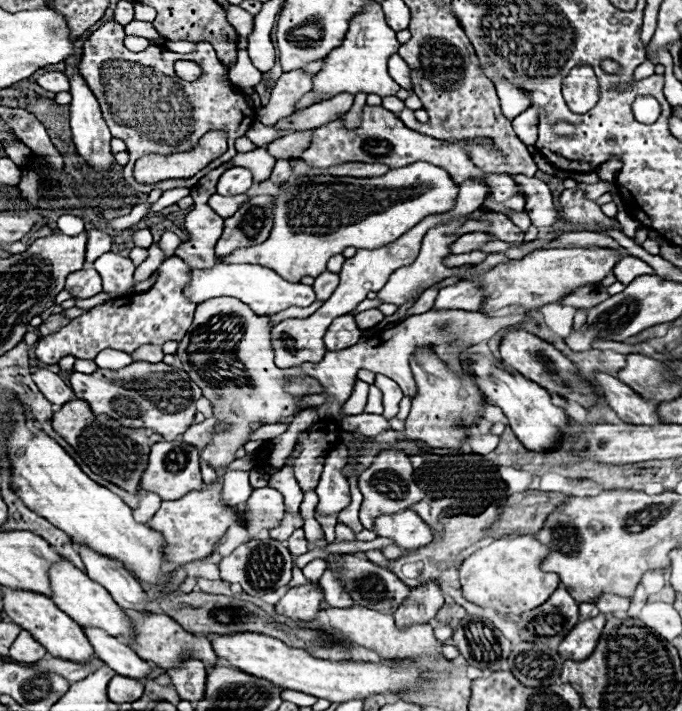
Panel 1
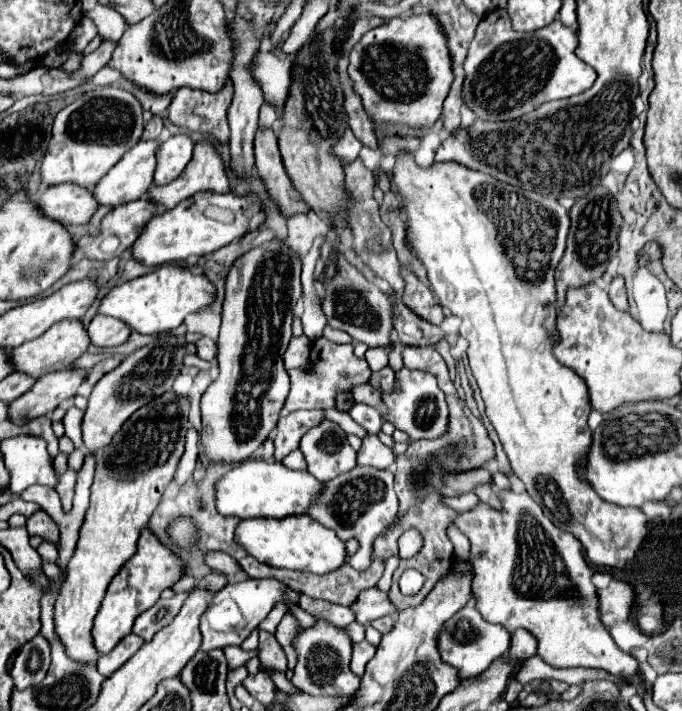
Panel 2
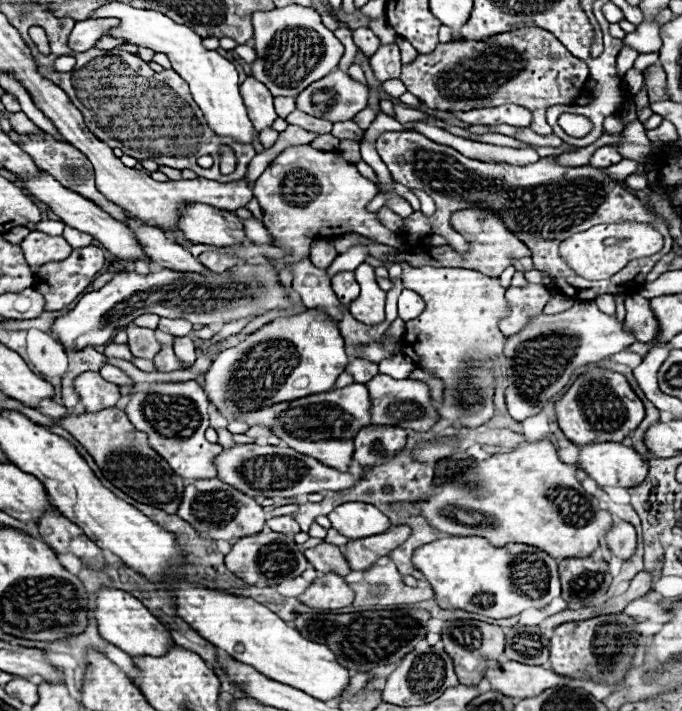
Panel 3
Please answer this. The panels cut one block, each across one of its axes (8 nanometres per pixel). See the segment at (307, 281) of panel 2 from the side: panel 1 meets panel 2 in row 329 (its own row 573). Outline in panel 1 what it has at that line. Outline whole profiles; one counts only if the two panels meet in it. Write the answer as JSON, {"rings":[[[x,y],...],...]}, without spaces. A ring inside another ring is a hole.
{"rings":[[[316,558],[316,560],[308,562],[308,564],[302,568],[302,572],[304,572],[304,576],[306,576],[310,582],[318,582],[318,580],[322,578],[322,574],[326,572],[326,568],[328,568],[326,560],[320,560],[320,558]]]}

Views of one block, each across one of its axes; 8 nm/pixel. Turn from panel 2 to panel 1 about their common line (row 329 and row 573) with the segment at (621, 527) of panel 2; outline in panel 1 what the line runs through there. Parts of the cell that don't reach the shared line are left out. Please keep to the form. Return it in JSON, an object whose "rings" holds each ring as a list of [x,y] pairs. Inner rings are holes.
{"rings":[[[534,536],[498,538],[492,544],[476,550],[460,566],[462,596],[482,608],[492,608],[500,614],[522,614],[538,608],[558,588],[558,574],[540,570],[542,558],[548,554],[548,546],[534,540]]]}

